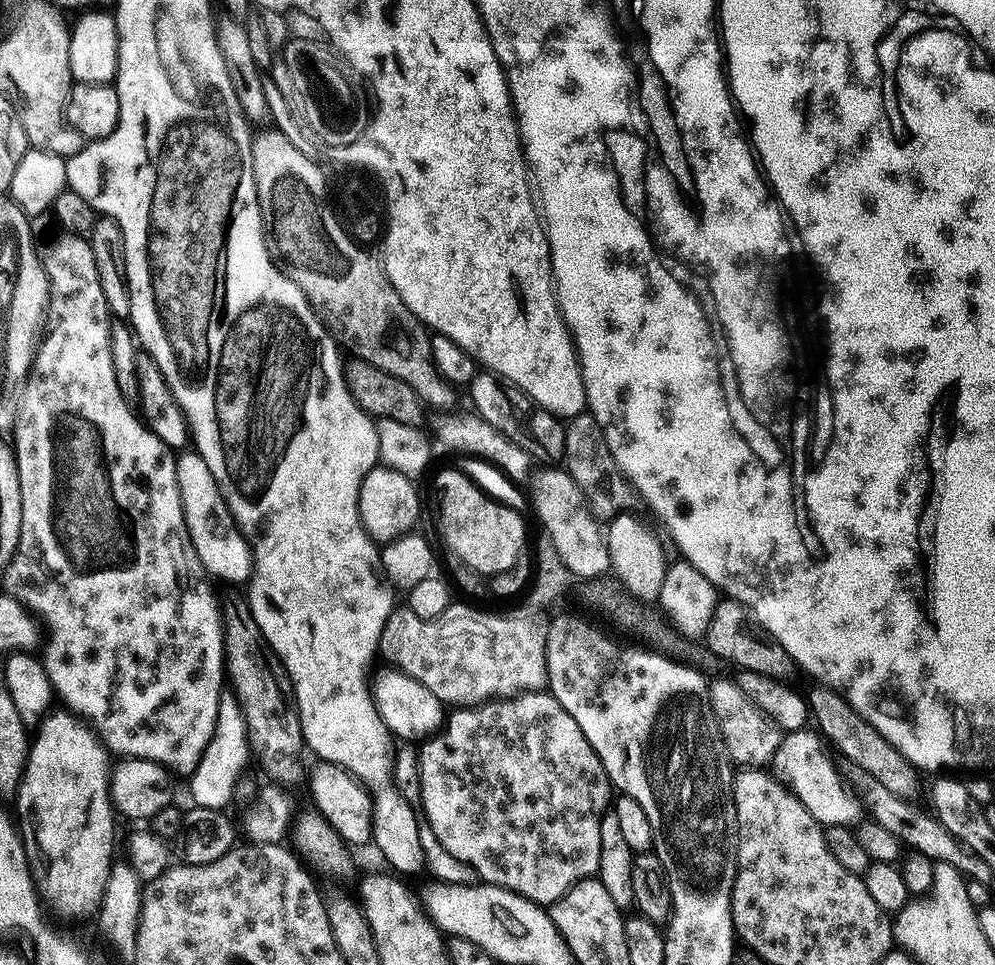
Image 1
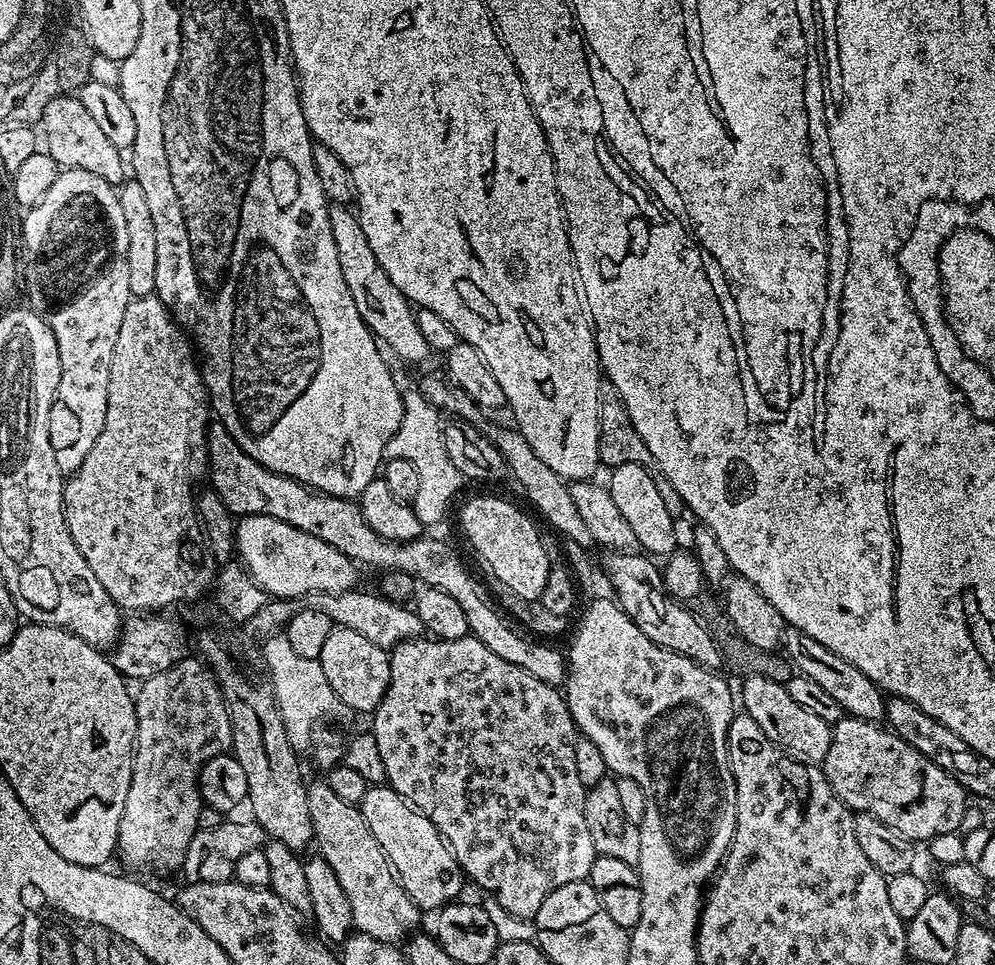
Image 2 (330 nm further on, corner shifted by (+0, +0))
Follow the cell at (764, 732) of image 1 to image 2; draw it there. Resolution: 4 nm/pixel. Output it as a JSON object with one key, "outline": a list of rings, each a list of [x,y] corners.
{"outline":[[[746,676],[739,681],[738,700],[744,703],[743,715],[749,716],[758,724],[762,734],[777,744],[783,752],[801,760],[803,764],[823,765],[832,741],[832,725],[826,723],[818,714],[810,714],[801,699],[792,697],[788,684],[773,682],[770,678]]]}

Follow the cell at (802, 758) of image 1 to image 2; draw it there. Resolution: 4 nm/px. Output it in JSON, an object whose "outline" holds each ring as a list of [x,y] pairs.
{"outline":[[[841,718],[832,725],[832,741],[822,771],[837,796],[852,809],[853,813],[870,814],[878,818],[878,822],[886,822],[886,826],[890,826],[907,840],[929,842],[935,836],[961,831],[960,823],[964,820],[964,811],[968,808],[969,800],[962,785],[954,782],[954,778],[946,774],[946,770],[934,766],[930,758],[918,754],[914,746],[907,744],[901,736],[887,727],[877,726],[866,720]]]}

